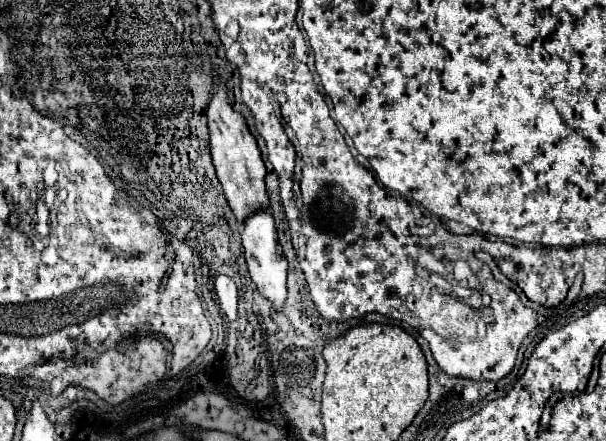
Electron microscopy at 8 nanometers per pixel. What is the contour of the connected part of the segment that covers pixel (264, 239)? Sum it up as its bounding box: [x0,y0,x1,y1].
[242,209,288,309]

